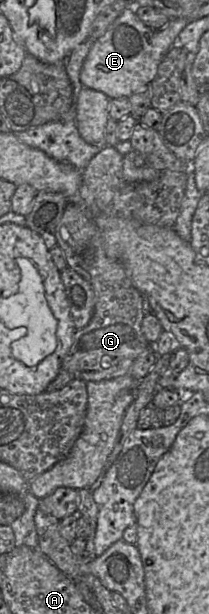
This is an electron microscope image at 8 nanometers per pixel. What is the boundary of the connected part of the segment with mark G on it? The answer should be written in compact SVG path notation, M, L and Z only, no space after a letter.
M105 146L82 170L82 184L78 194L70 198L62 218L55 228L57 245L63 250L67 266L88 281L95 293L94 314L90 322L76 330L72 346L62 362L61 369L74 374L76 379L88 381L110 380L129 374L134 361L152 345L142 332L144 318L143 295L134 287L124 266L109 258L104 248L104 239L98 229L95 218L100 214L137 221L141 224L153 224L171 228L174 226L184 197L187 173L164 169L153 181L127 182L123 177L123 158L115 147Z

